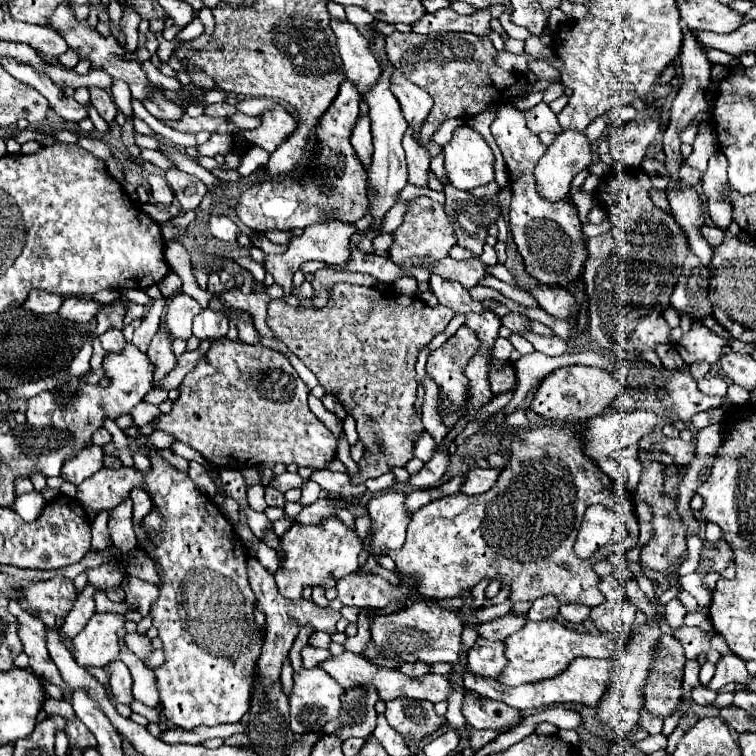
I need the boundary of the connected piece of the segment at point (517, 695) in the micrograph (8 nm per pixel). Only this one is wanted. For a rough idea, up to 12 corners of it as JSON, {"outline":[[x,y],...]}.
{"outline":[[575,658],[537,684],[507,688],[461,668],[463,686],[529,710],[597,706],[615,660]]}

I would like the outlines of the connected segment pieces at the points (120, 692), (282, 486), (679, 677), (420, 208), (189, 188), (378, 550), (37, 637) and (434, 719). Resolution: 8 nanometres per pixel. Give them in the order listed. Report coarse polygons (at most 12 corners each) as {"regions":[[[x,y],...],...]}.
{"regions":[[[121,660],[107,664],[113,700],[129,706],[133,680]],[[283,472],[269,480],[269,488],[287,492],[301,488],[303,478],[299,474]],[[663,634],[645,708],[669,716],[681,702],[685,654]],[[407,204],[389,258],[443,260],[457,240],[445,206]],[[167,170],[169,186],[181,204],[179,214],[195,210],[207,186],[191,174]],[[391,488],[367,504],[373,556],[399,550],[411,520],[407,492]],[[15,600],[9,612],[19,620],[19,638],[29,668],[71,694],[47,656],[47,626],[23,612]],[[395,698],[387,722],[403,736],[429,738],[443,726],[431,702]]]}

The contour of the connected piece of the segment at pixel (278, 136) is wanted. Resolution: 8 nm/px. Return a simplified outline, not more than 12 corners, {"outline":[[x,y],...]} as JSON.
{"outline":[[283,106],[261,114],[259,128],[243,130],[235,142],[275,152],[295,128]]}

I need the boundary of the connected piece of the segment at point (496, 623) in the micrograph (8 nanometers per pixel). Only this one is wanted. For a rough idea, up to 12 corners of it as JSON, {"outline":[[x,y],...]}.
{"outline":[[507,612],[479,624],[477,632],[489,640],[505,640],[519,632],[527,614]]}

